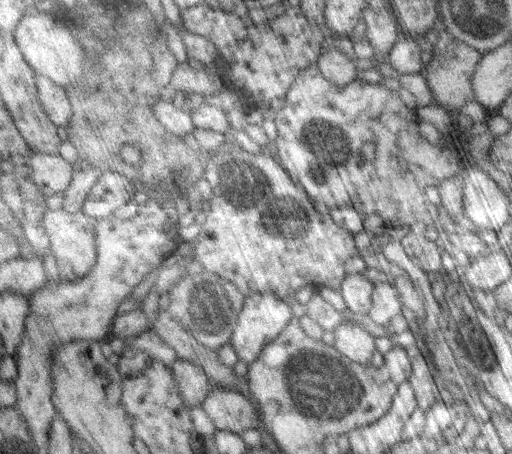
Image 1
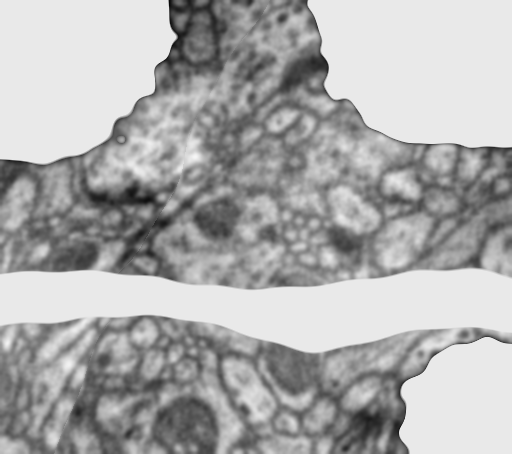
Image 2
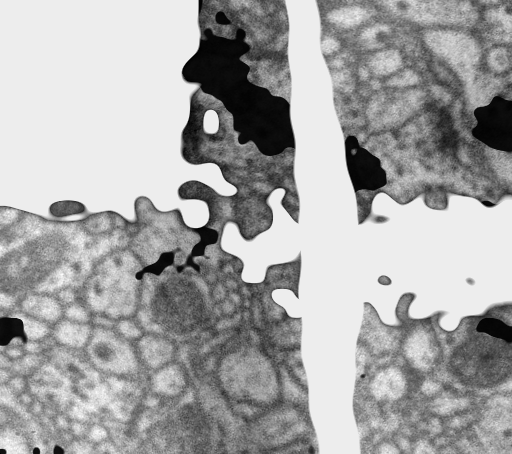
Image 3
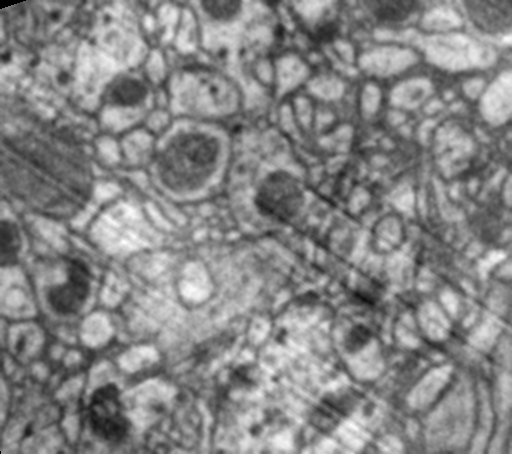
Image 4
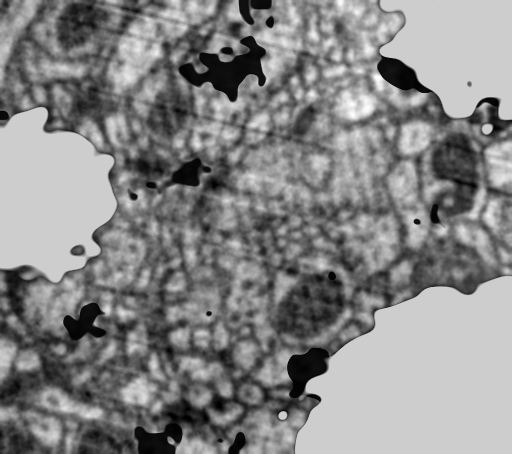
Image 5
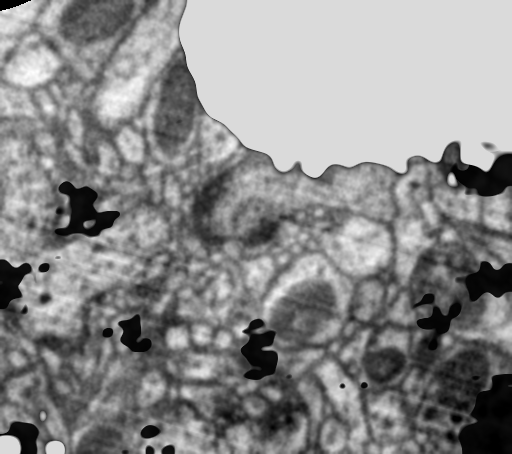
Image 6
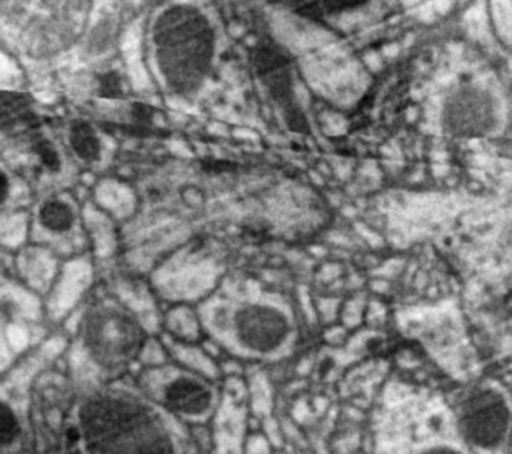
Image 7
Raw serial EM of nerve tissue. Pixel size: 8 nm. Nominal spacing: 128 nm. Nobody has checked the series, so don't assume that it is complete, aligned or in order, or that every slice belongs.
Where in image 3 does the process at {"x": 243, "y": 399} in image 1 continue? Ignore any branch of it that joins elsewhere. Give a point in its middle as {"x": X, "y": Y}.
{"x": 107, "y": 350}

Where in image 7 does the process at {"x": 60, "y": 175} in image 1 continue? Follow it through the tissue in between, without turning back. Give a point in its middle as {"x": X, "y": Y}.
{"x": 114, "y": 194}

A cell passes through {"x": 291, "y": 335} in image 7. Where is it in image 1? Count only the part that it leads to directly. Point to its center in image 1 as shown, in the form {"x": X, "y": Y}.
{"x": 210, "y": 307}

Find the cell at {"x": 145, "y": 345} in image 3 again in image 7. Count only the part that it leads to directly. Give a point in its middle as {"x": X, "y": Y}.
{"x": 182, "y": 321}

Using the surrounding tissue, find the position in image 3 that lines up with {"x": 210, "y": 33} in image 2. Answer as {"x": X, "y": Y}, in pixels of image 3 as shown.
{"x": 405, "y": 110}

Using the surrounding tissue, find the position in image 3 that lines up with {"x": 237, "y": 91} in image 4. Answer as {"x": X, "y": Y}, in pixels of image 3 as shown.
{"x": 101, "y": 254}

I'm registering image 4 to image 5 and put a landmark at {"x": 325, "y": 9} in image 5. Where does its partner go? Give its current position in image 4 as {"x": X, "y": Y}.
{"x": 194, "y": 448}

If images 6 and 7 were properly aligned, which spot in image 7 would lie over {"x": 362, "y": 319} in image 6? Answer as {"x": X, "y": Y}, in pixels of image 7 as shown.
{"x": 196, "y": 347}

